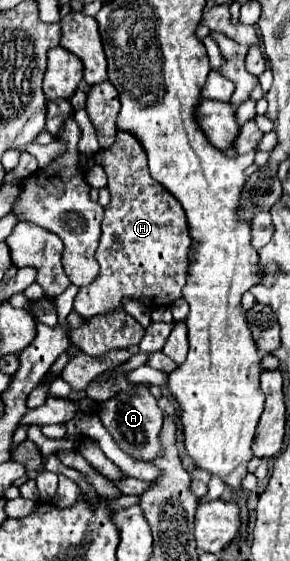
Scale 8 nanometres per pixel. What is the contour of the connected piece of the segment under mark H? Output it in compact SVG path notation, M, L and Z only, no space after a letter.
M118 130L114 146L98 154L98 160L108 174L108 188L112 194L110 204L104 208L102 220L102 238L96 250L96 260L100 264L100 274L92 284L78 290L74 298L74 310L84 318L94 318L100 314L108 314L114 310L124 310L126 300L142 302L148 310L166 308L174 300L182 296L182 288L186 284L186 268L188 268L188 248L190 248L190 230L186 222L186 212L176 202L176 198L158 184L148 170L148 156L140 140L126 132Z

